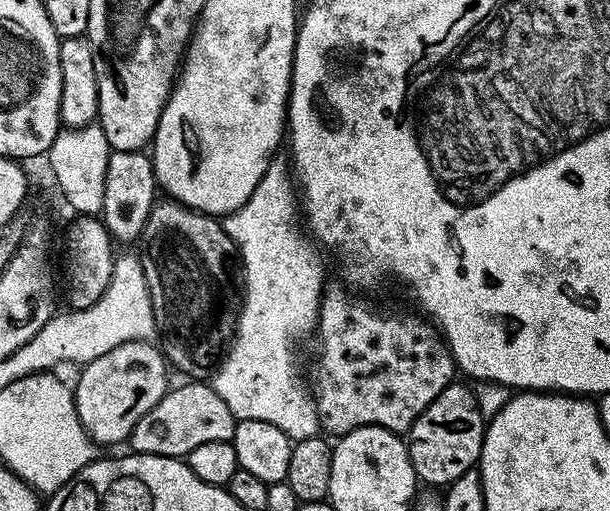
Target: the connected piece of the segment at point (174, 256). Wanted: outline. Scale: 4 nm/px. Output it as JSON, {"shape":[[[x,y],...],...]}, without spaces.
{"shape":[[[161,198],[154,203],[151,214],[145,223],[145,229],[141,232],[139,241],[139,259],[143,266],[143,274],[147,278],[147,290],[151,294],[151,306],[155,314],[157,331],[159,333],[159,346],[163,351],[165,358],[170,365],[173,364],[181,372],[186,372],[189,378],[205,378],[210,375],[225,359],[226,352],[229,351],[230,344],[233,343],[233,337],[237,331],[237,318],[239,315],[239,268],[235,261],[238,259],[237,244],[225,232],[224,223],[220,219],[204,212],[197,212],[193,208],[188,208],[185,204],[180,204],[178,200],[172,198]]]}

